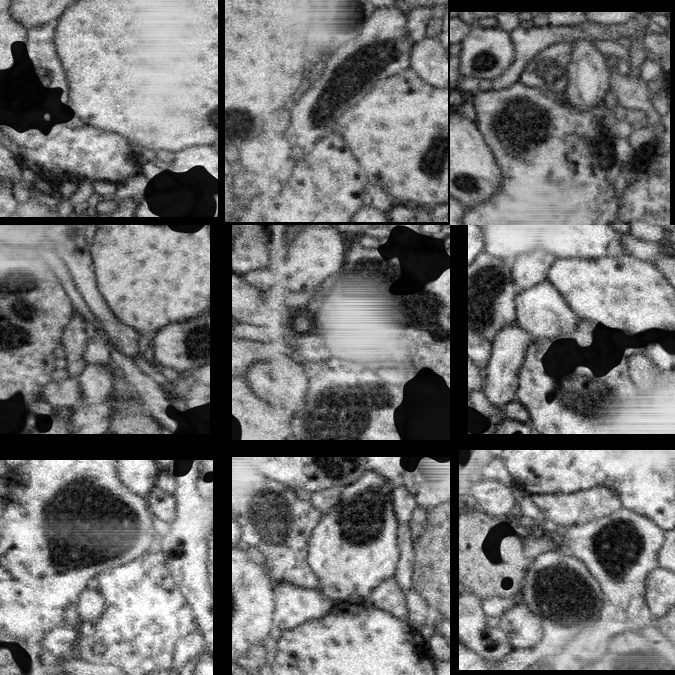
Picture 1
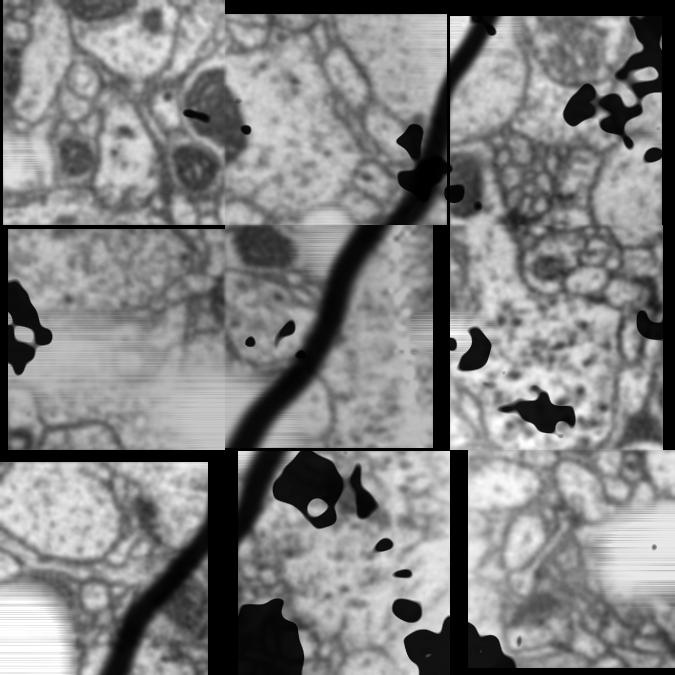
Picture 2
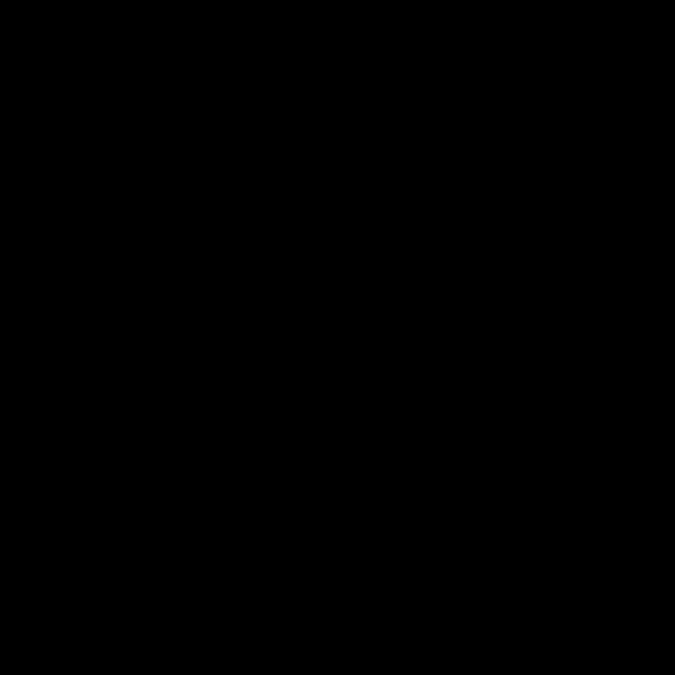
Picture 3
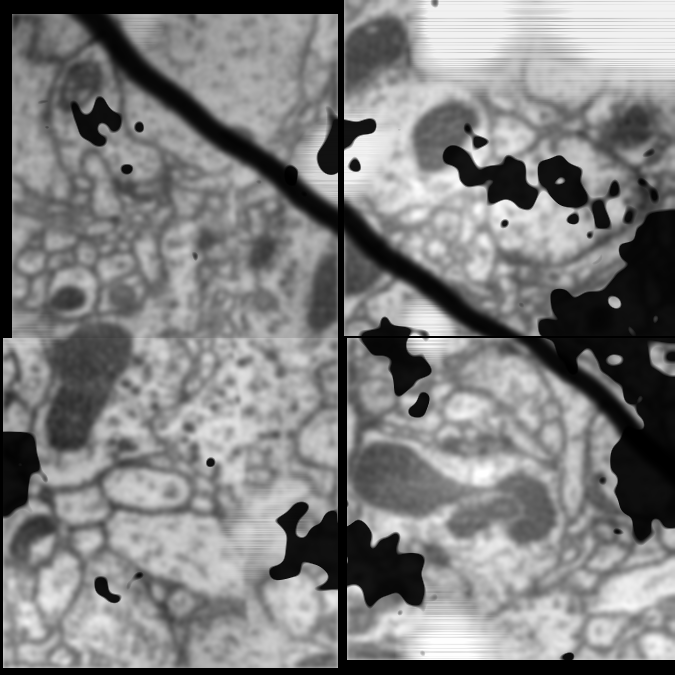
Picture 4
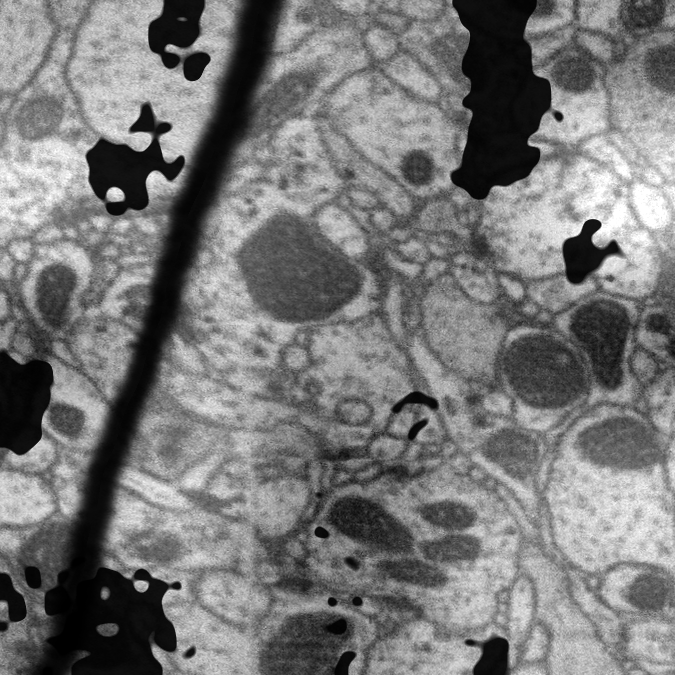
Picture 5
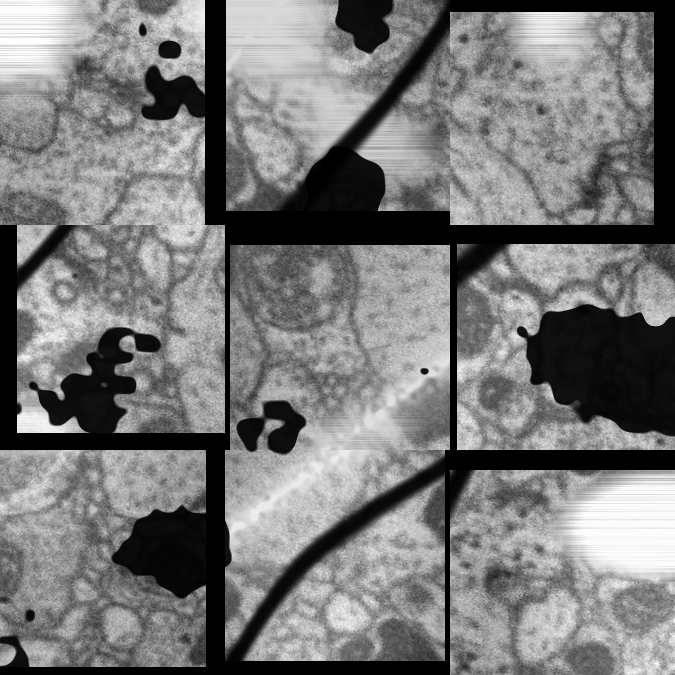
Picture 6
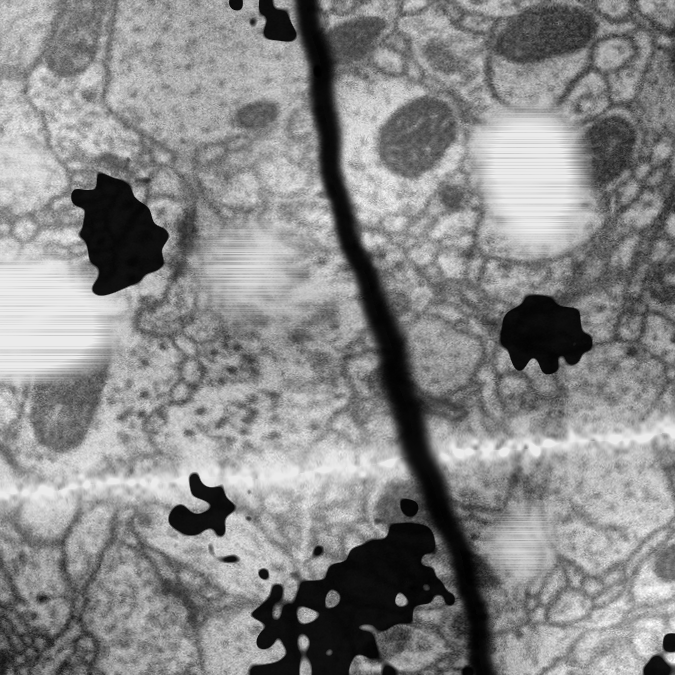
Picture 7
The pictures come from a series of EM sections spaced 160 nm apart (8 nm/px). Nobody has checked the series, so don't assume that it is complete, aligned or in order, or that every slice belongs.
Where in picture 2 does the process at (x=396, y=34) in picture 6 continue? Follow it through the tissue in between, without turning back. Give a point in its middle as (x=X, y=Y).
(x=543, y=268)

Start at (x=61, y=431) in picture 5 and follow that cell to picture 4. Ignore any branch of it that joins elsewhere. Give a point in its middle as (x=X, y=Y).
(x=35, y=372)

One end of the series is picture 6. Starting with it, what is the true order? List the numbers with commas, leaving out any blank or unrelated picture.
6, 2, 7, 4, 1, 5

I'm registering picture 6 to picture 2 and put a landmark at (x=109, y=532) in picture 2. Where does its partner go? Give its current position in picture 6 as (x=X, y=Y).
(x=110, y=494)

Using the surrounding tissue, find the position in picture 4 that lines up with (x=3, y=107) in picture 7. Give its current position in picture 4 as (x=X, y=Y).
(x=26, y=123)

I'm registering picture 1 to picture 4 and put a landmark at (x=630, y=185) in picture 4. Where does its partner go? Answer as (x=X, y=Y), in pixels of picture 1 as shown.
(x=414, y=651)

